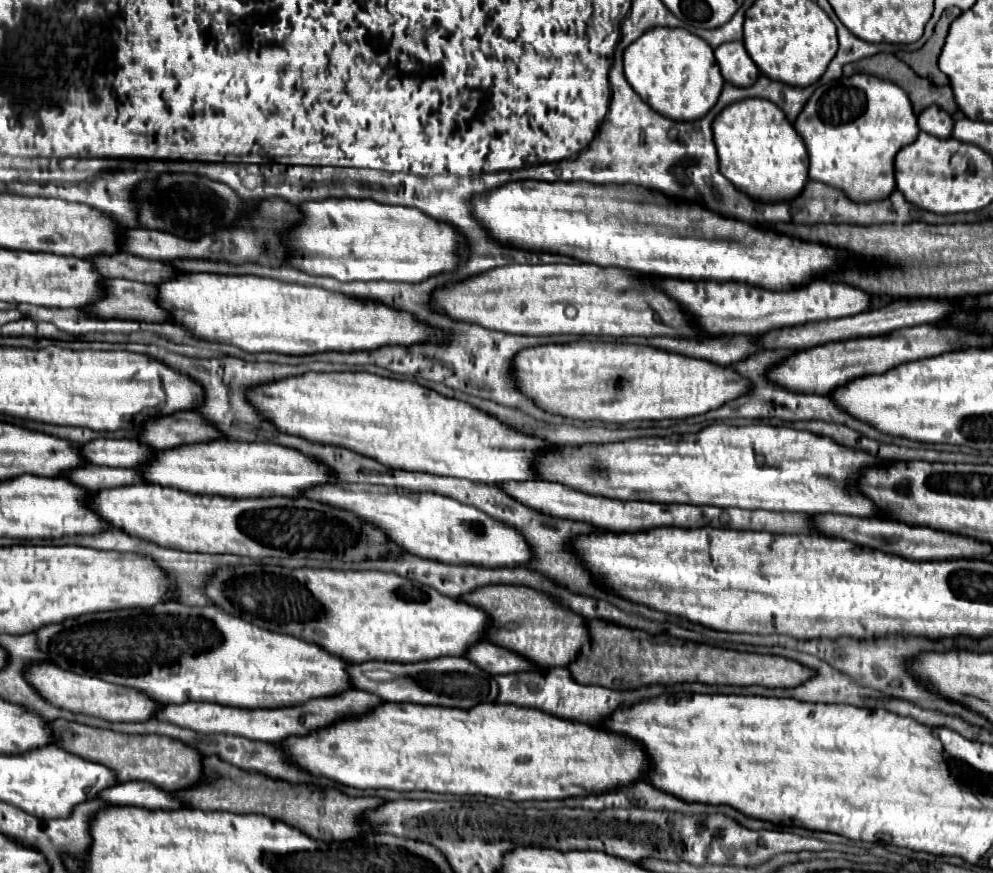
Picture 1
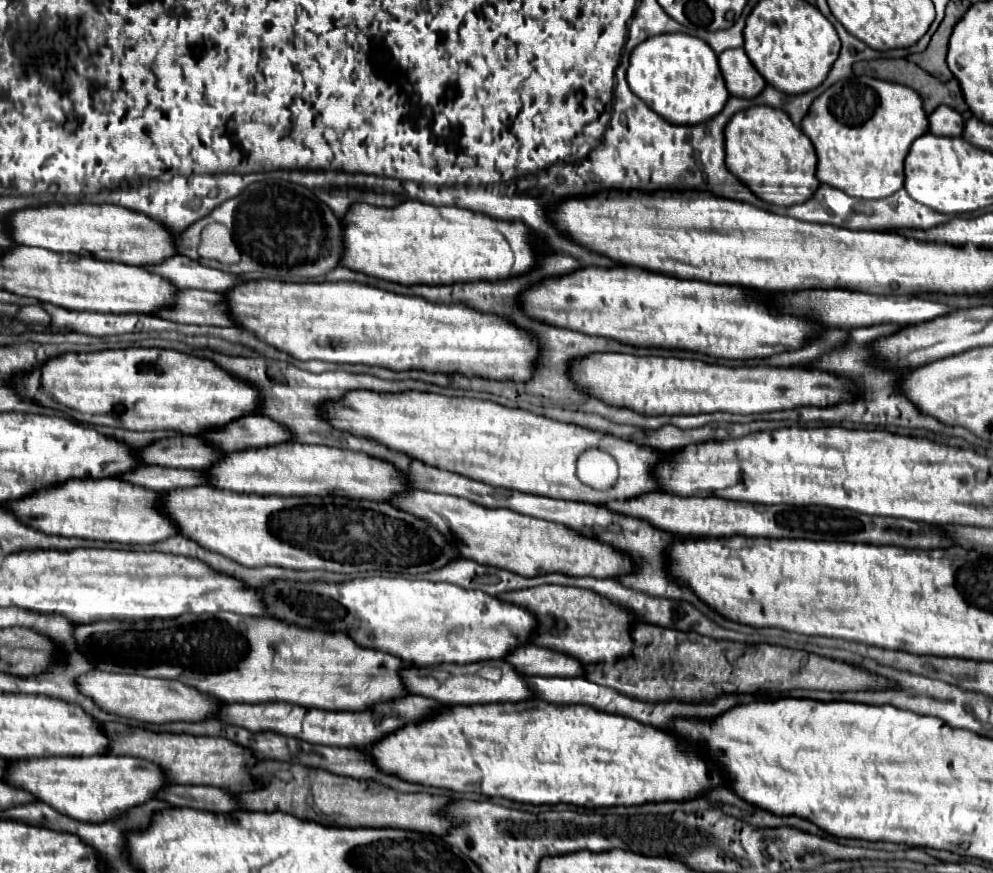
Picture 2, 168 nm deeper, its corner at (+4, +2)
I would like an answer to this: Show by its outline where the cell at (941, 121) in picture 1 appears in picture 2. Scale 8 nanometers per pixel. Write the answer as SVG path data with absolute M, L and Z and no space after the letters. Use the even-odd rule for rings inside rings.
M939 106L929 114L929 132L937 136L961 136L963 130L963 118L959 112L955 112L949 106Z

